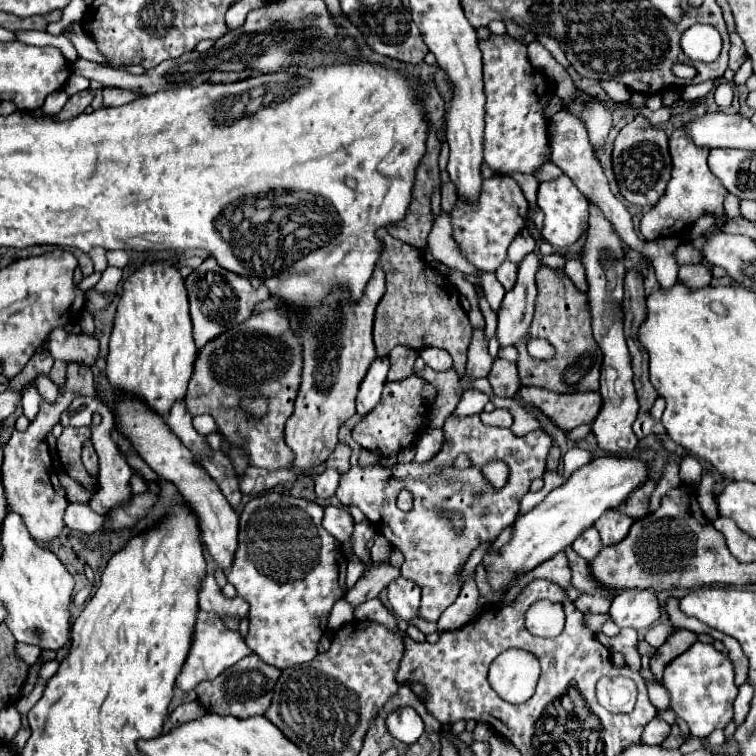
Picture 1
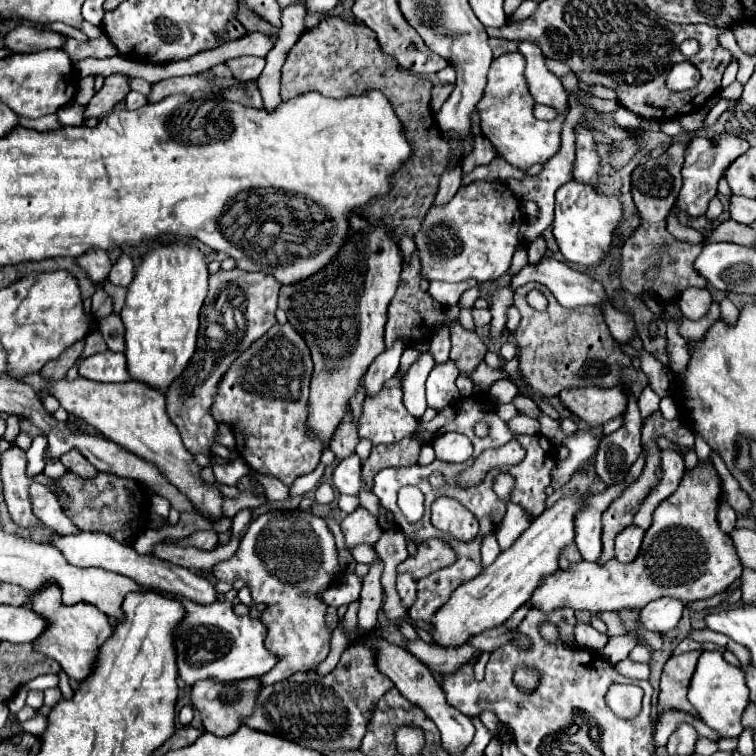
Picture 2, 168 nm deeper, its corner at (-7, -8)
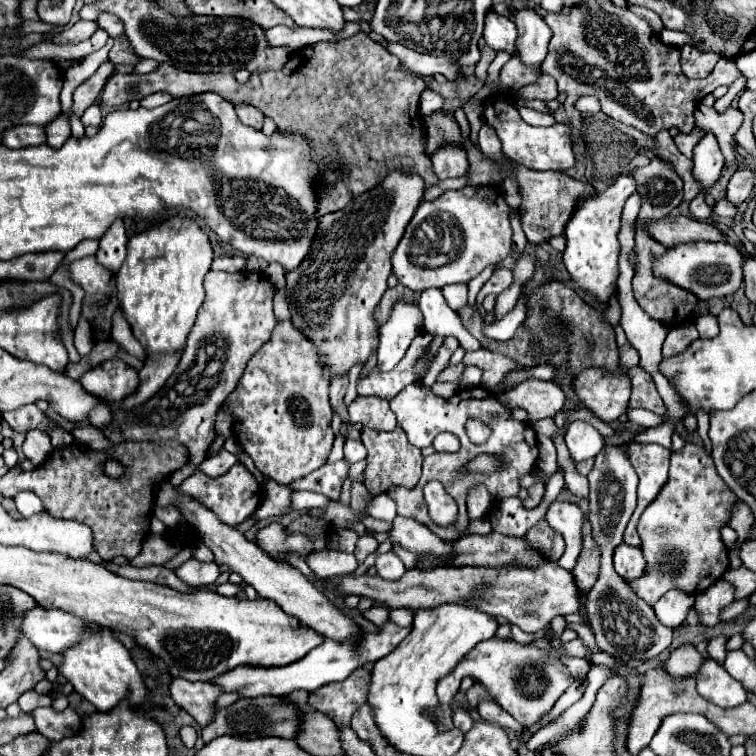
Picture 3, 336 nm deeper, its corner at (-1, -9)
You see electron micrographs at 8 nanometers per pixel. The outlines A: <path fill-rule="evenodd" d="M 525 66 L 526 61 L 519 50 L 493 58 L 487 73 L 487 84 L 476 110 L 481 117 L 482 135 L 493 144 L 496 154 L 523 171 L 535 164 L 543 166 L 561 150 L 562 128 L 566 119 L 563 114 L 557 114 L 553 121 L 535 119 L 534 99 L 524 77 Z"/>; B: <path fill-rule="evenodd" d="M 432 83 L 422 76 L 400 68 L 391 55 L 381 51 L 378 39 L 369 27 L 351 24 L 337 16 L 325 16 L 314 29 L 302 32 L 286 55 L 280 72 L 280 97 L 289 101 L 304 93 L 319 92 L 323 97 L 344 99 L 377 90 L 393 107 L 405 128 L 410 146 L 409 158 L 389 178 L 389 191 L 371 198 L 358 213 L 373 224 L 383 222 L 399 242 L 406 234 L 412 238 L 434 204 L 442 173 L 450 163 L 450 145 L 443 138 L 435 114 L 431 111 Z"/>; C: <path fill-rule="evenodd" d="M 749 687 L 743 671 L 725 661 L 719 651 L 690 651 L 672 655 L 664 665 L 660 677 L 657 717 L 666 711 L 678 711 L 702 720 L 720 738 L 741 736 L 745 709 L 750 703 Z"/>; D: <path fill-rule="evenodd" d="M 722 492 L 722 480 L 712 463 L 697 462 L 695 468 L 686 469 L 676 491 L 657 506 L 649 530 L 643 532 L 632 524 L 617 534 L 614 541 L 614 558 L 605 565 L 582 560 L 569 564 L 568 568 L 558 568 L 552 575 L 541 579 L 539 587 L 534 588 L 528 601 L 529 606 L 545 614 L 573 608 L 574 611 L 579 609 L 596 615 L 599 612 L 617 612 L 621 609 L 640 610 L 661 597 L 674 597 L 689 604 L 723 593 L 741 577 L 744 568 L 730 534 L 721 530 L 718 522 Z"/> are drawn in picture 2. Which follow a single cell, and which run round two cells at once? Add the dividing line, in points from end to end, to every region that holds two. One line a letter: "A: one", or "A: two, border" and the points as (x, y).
A: one
B: one
C: two, border (700, 653), (694, 673), (690, 678), (687, 692), (687, 700), (698, 712), (700, 718)
D: two, border (644, 532), (639, 553), (633, 560), (626, 563), (613, 558)

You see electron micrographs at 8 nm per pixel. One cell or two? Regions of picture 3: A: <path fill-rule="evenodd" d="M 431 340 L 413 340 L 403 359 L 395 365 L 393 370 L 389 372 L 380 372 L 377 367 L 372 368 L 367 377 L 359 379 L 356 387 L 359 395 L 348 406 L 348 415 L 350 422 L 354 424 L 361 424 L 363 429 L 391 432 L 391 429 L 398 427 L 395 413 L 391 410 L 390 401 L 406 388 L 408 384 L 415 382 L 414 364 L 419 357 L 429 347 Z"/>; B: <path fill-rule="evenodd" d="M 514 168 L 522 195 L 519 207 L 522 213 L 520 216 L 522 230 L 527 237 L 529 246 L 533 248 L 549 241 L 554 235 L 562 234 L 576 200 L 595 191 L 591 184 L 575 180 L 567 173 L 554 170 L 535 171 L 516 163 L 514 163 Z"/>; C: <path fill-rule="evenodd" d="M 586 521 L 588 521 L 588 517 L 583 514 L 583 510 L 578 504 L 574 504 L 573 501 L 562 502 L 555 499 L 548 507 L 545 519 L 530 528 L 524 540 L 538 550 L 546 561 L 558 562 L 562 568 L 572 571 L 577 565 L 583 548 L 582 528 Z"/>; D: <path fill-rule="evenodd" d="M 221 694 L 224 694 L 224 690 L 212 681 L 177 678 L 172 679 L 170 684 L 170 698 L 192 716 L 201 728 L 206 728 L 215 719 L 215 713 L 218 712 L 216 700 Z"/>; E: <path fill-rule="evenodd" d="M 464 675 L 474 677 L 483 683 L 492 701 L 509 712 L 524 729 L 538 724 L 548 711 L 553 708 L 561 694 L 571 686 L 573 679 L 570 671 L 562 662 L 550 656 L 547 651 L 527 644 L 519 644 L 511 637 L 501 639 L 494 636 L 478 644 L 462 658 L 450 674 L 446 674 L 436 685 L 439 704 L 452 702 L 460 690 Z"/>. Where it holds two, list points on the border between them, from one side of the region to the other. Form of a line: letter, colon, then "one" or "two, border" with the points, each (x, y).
A: two, border (359, 395), (378, 395), (389, 401)
B: one
C: two, border (545, 518), (564, 541), (564, 550), (558, 561)
D: one
E: one

